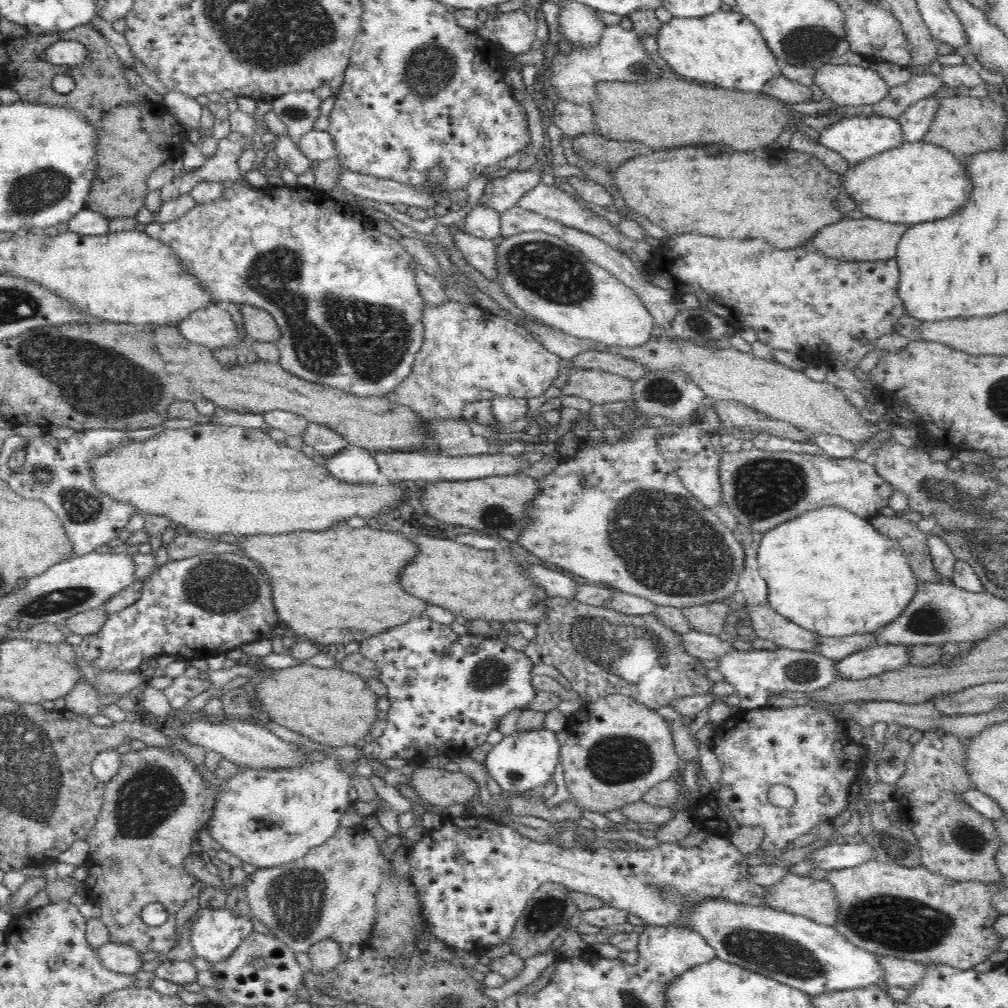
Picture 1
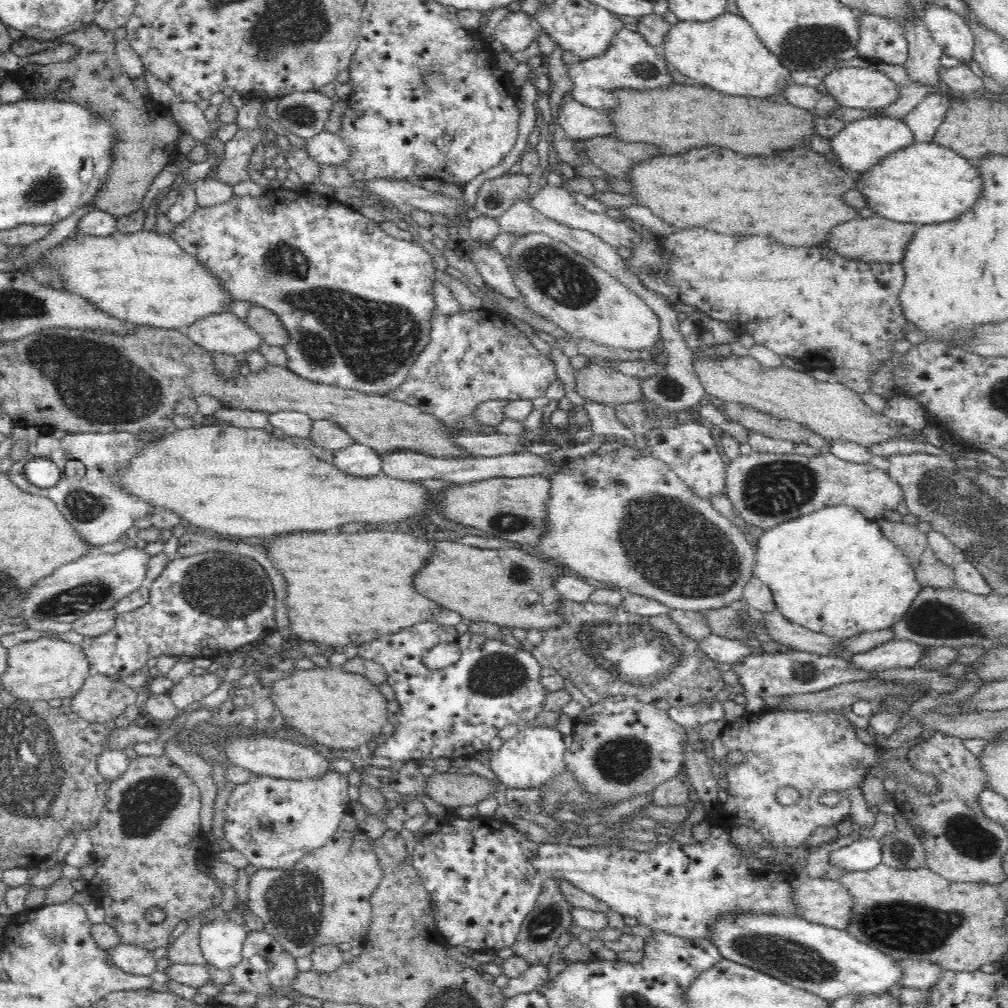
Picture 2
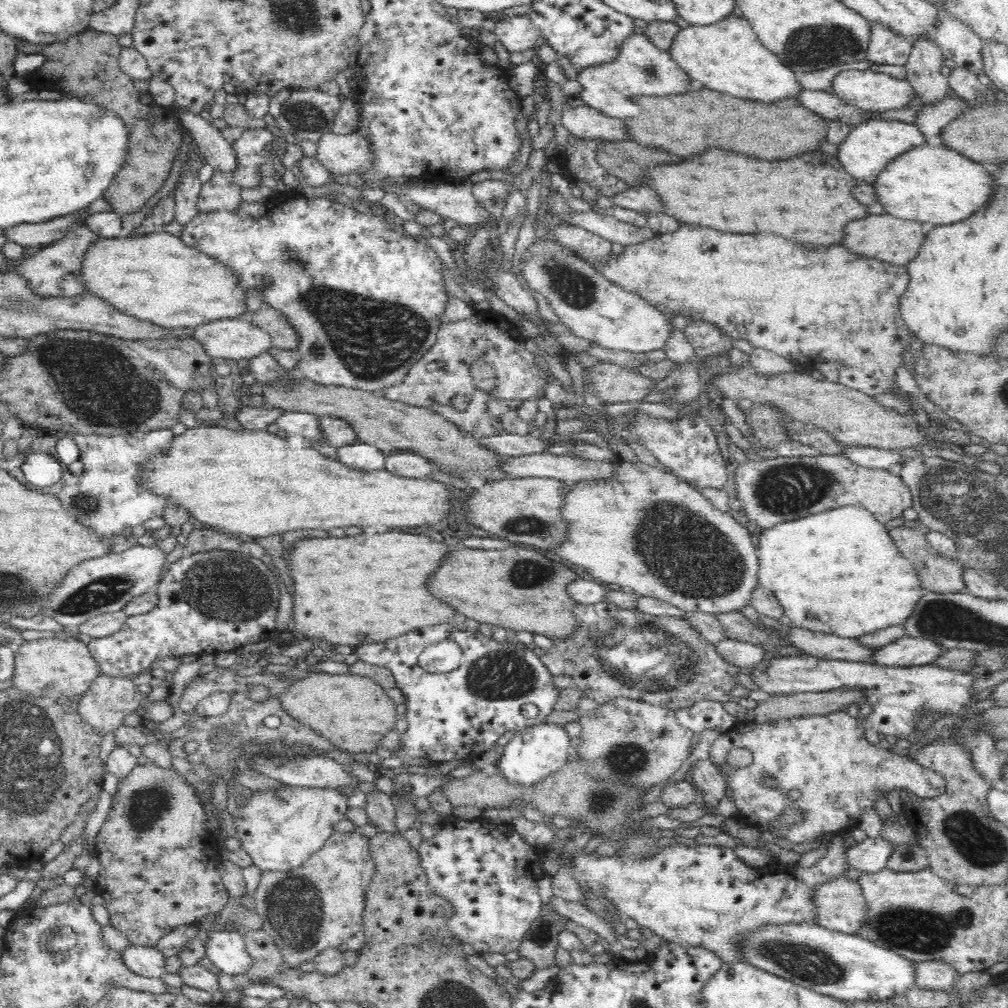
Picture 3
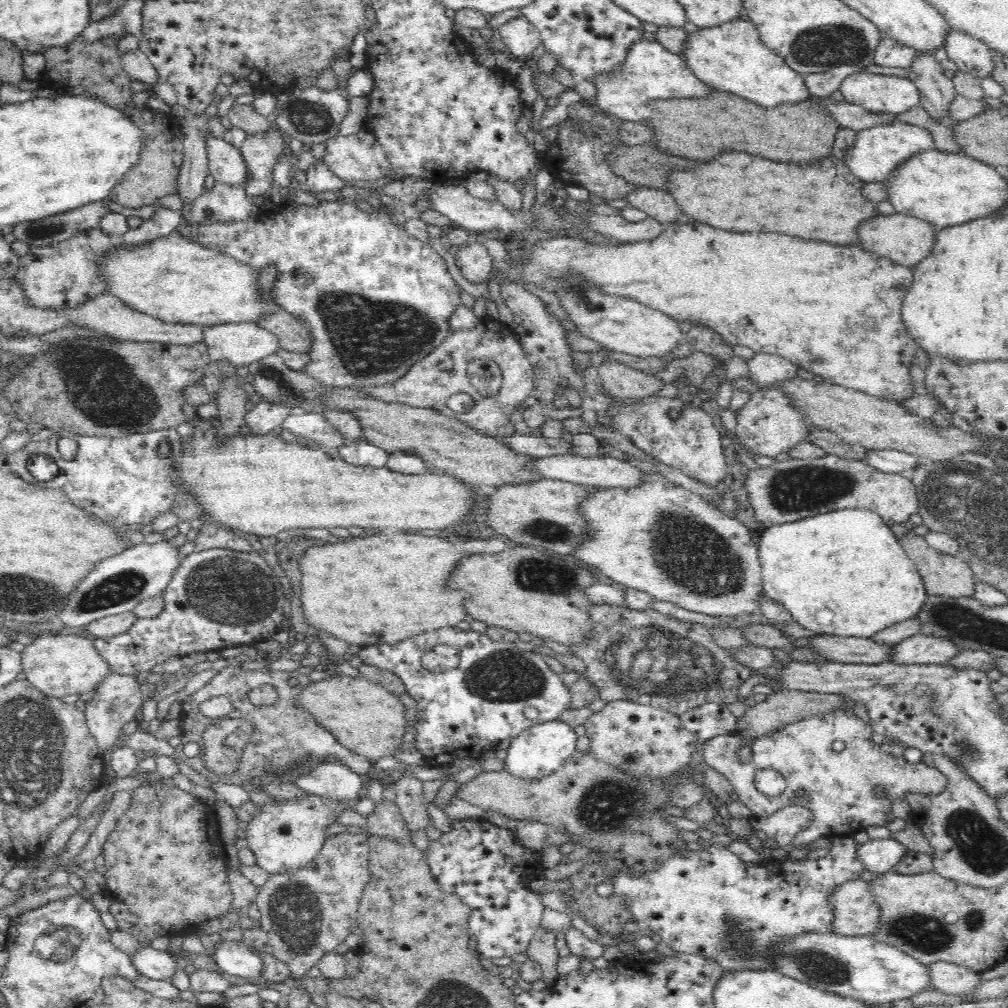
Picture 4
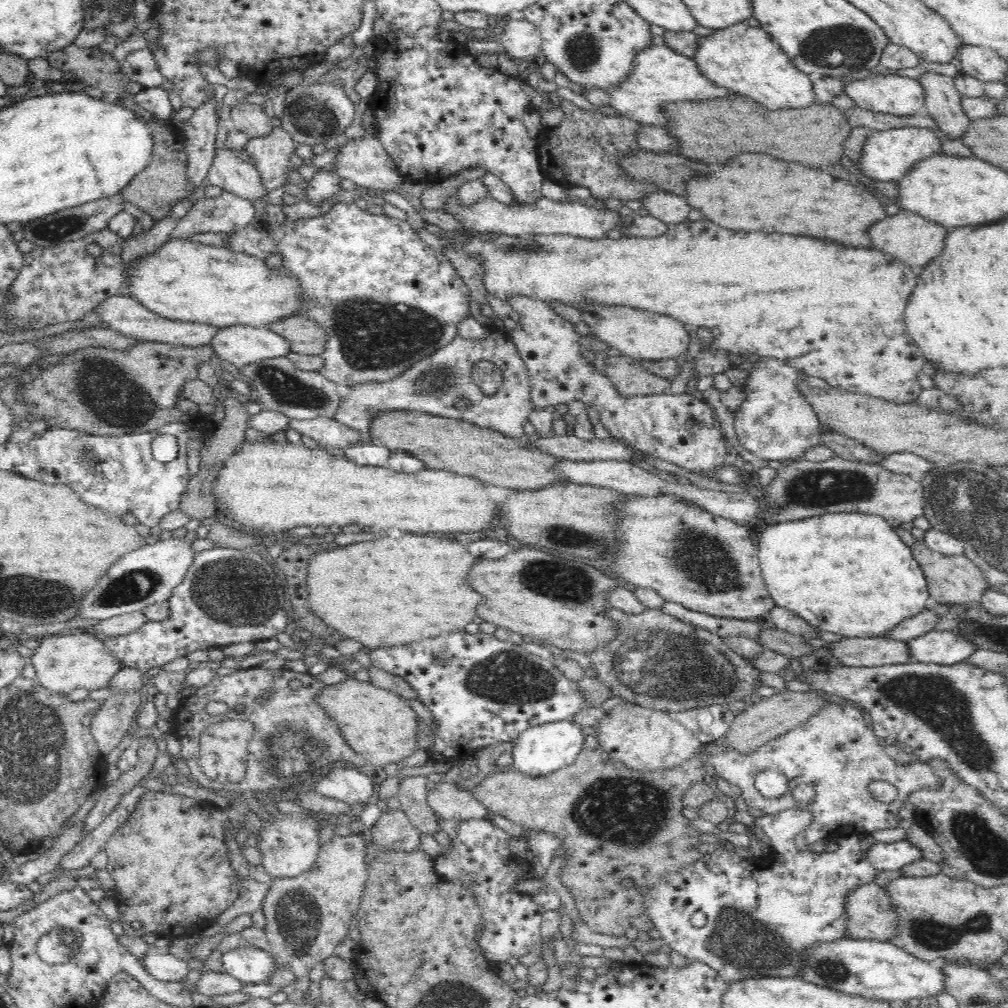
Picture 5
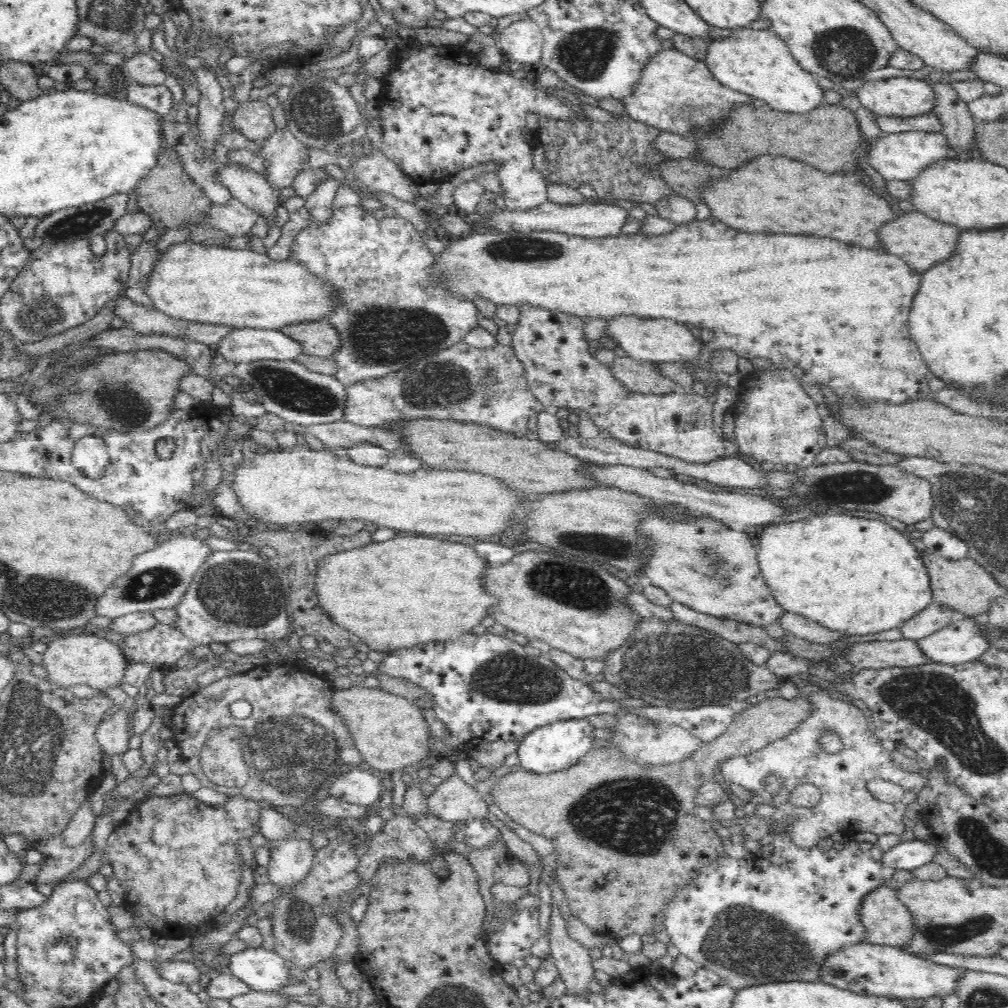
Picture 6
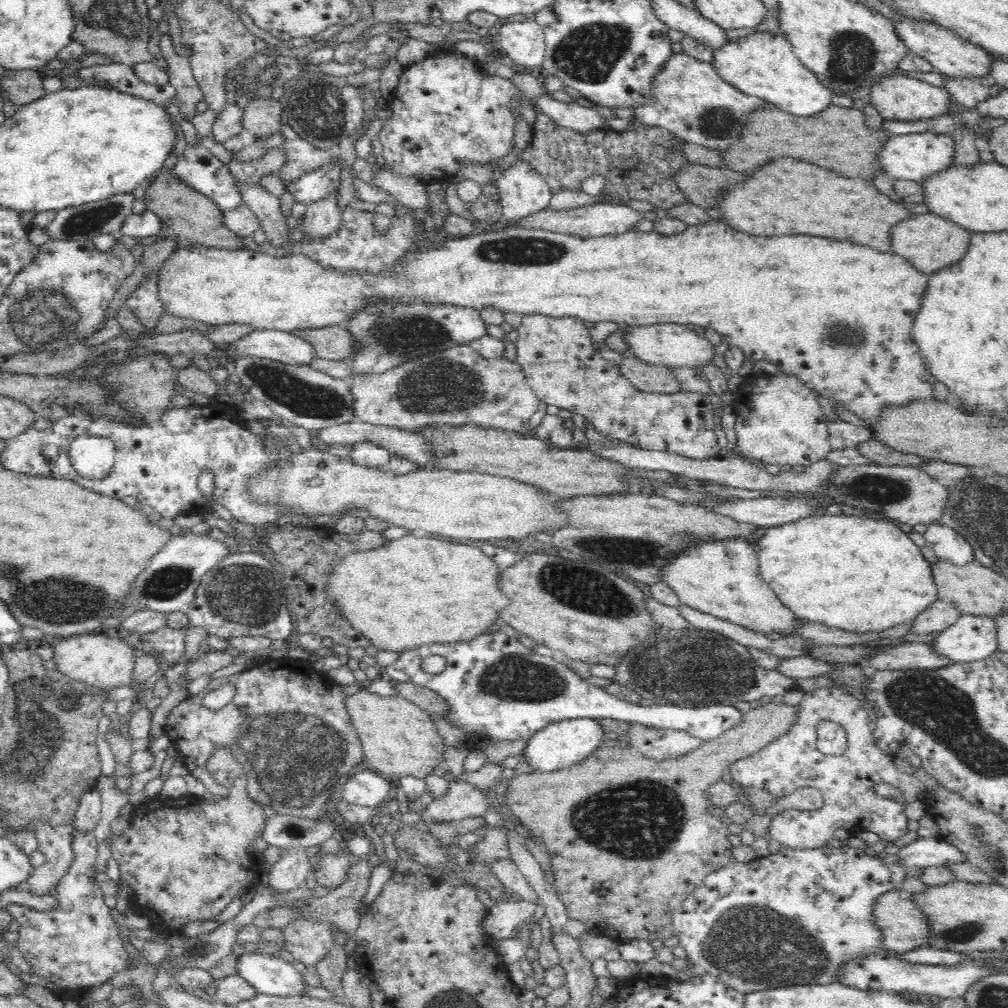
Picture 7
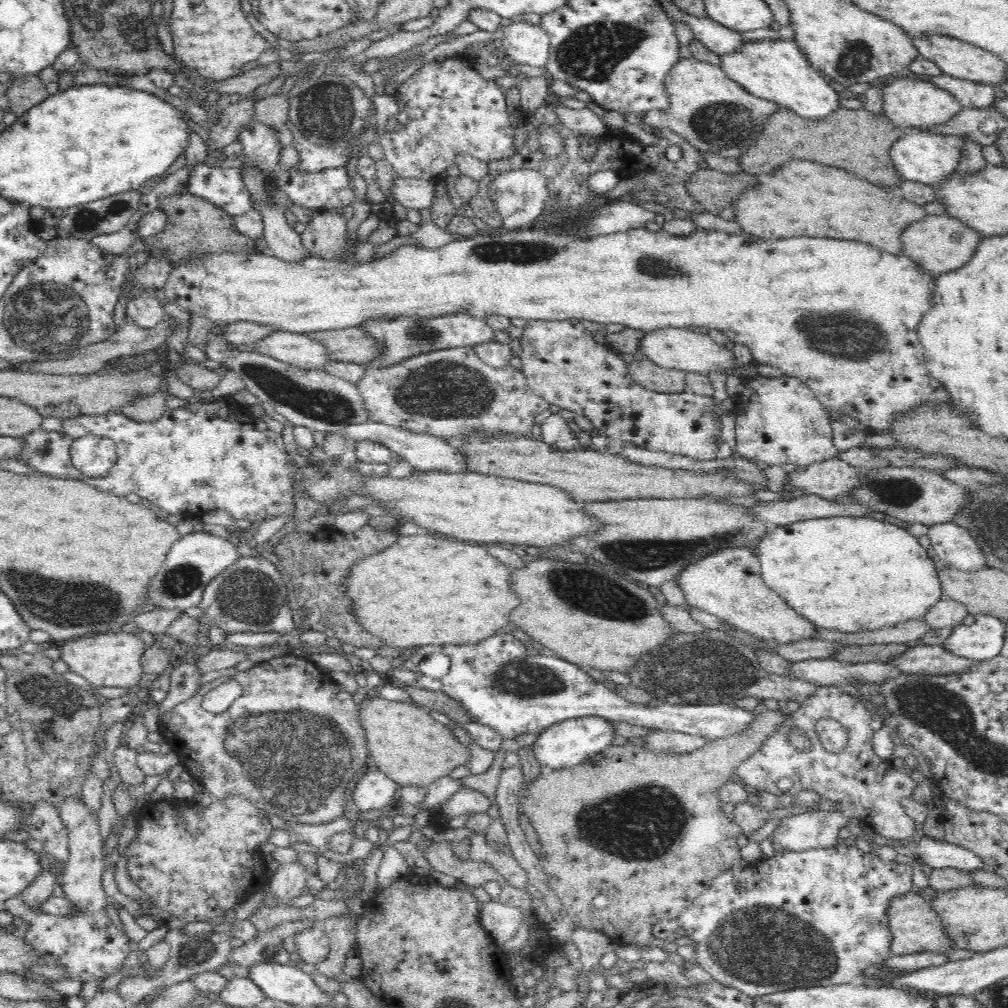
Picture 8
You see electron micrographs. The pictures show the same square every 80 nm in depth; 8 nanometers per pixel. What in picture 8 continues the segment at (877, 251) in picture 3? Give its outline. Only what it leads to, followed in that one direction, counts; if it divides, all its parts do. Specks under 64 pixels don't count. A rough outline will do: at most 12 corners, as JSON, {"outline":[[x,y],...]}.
{"outline":[[928,203],[904,253],[936,278],[972,262],[983,234]]}

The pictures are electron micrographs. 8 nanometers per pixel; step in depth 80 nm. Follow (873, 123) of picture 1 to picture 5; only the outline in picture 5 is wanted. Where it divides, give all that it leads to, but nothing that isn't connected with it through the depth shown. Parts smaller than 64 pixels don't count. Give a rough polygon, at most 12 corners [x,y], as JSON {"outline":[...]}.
{"outline":[[927,128],[875,130],[856,166],[898,181],[942,152]]}

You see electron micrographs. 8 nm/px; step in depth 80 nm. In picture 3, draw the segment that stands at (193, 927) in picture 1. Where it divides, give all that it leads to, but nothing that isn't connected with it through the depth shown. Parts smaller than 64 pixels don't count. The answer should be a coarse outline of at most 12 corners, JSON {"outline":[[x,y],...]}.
{"outline":[[210,932],[207,957],[222,973],[248,976],[255,960],[243,932]]}

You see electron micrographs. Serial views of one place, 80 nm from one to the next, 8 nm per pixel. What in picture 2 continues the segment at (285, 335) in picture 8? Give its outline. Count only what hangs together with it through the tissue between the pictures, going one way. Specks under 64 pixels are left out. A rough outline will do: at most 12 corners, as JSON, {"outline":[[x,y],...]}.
{"outline":[[230,312],[202,318],[185,333],[212,355],[239,359],[265,343]]}

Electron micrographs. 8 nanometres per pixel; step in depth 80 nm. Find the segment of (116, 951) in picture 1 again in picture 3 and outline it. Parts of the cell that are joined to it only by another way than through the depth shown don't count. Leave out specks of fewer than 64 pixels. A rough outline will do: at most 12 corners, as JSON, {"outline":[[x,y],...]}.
{"outline":[[130,946],[122,951],[138,975],[160,979],[168,960],[158,947]]}

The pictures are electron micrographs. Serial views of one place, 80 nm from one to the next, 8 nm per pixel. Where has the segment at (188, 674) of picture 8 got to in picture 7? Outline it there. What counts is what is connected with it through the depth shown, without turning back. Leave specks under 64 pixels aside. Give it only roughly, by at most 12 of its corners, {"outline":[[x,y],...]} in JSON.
{"outline":[[189,663],[167,665],[169,693],[152,712],[150,735],[164,734],[168,715],[190,696]]}

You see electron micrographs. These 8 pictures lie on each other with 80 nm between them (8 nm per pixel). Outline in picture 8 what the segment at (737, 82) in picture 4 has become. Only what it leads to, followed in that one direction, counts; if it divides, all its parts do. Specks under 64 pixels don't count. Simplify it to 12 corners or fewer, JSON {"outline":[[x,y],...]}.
{"outline":[[793,40],[752,41],[721,68],[753,95],[824,120],[838,91]]}

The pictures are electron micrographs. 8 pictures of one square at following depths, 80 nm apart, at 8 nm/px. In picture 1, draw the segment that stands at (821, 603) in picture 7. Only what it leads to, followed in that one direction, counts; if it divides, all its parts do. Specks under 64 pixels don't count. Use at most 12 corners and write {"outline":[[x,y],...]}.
{"outline":[[840,506],[766,532],[771,608],[822,637],[873,633],[919,581]]}

